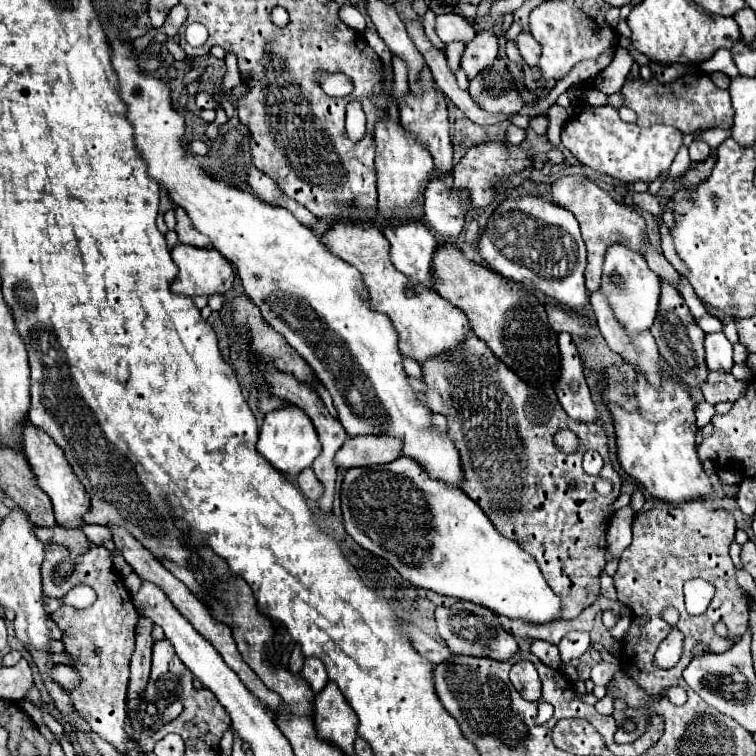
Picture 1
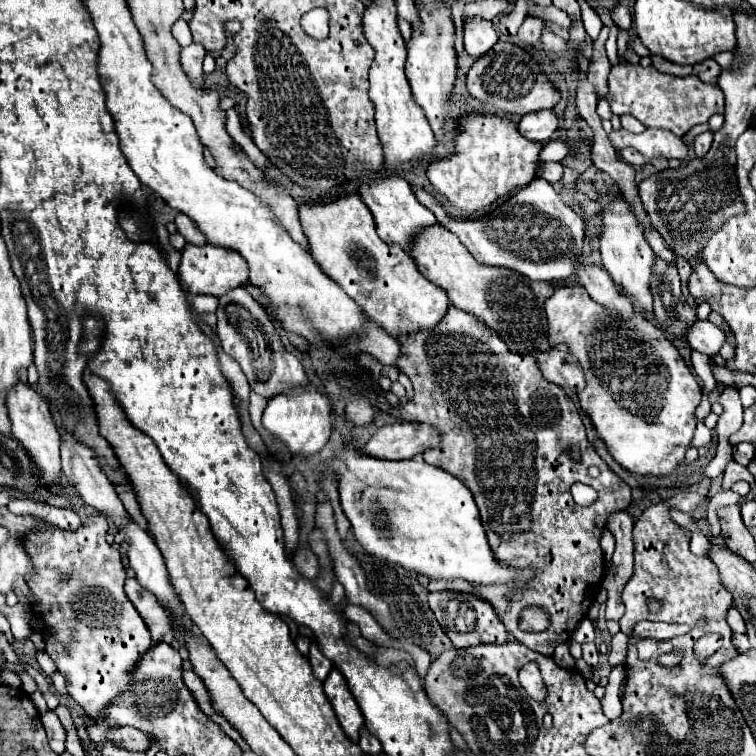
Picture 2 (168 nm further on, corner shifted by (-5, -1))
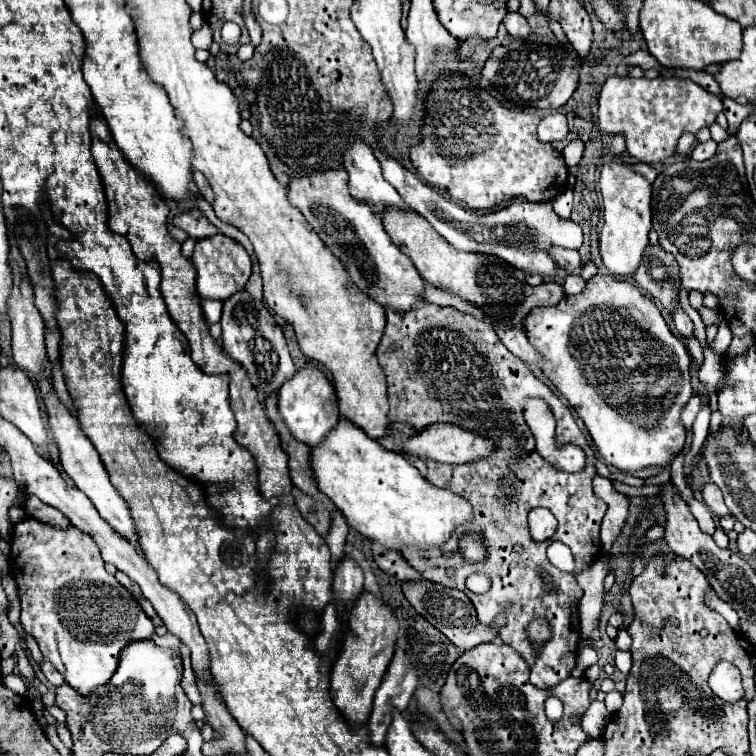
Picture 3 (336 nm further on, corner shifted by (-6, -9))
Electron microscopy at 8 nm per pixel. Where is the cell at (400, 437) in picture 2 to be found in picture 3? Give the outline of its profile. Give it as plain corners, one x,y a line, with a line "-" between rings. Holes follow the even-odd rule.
433,423
431,427
423,429
419,435
405,441
403,451
409,457
419,457
419,459
433,459
433,461
441,461
441,463
467,463
467,461
487,459
495,451
495,443
477,433
463,431
463,427
459,427
459,425

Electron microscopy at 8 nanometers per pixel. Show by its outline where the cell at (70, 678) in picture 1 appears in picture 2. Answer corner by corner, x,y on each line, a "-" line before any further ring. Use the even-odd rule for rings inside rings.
38,651
36,659
38,659
38,663
40,663
40,667
42,667
44,675
52,677
52,675
54,675
54,671
56,671
56,665
54,665
54,661
52,661
52,659
50,659
46,653
42,653
42,651

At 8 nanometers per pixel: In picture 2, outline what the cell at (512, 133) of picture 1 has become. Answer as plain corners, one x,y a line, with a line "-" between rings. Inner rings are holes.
550,109
534,111
522,117
518,123
518,131
522,131
522,135
530,141
548,141
556,129
558,129
558,117

